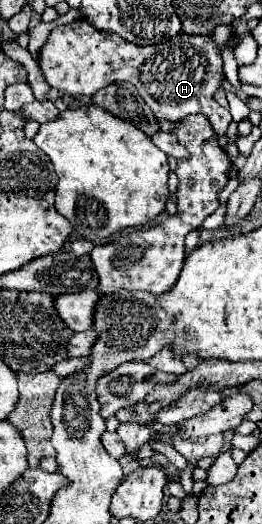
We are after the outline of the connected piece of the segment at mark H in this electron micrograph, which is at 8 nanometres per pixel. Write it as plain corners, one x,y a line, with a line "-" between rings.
81,18
51,30
47,42
37,52
37,64
51,88
73,96
91,96
117,80
135,84
165,132
175,132
175,126
187,114
205,114
209,122
217,122
217,136
223,136
231,124
229,110
221,108
213,98
221,86
223,60
211,36
179,32
165,44
137,46
113,32
95,30

